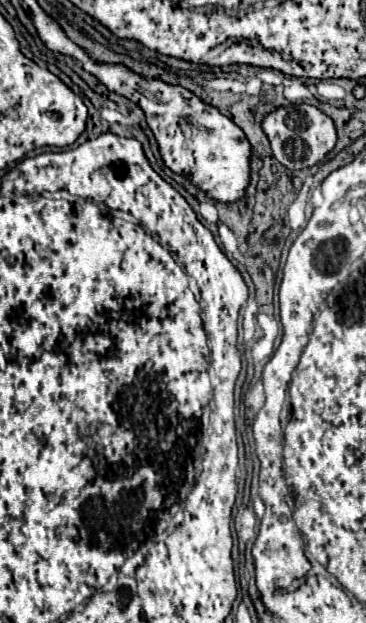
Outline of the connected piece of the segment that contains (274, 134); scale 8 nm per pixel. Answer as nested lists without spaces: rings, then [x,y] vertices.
[[[290,104],[290,106],[276,108],[274,112],[266,114],[266,118],[262,122],[262,130],[270,140],[274,158],[290,170],[314,166],[316,162],[324,160],[324,156],[336,144],[334,122],[312,104]]]

